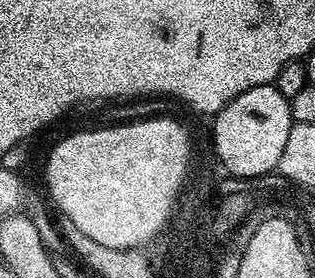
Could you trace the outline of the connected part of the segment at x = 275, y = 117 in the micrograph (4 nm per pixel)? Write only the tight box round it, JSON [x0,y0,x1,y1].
[212,83,292,178]

